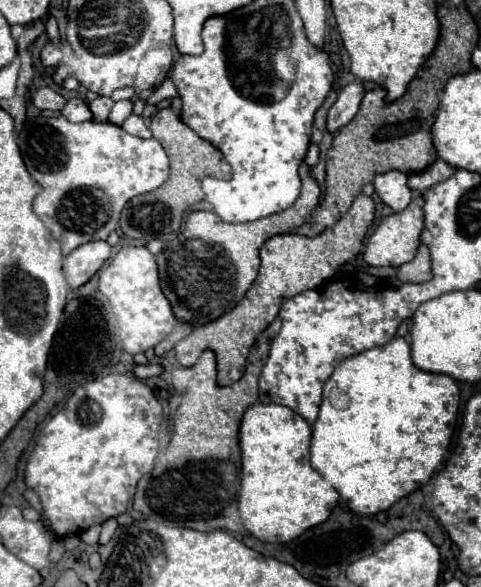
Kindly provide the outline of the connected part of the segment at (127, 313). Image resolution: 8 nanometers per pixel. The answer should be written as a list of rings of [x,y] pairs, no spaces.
[[[123,246],[99,272],[99,290],[109,298],[119,322],[119,338],[131,354],[157,346],[177,324],[159,288],[157,264],[143,246]]]

